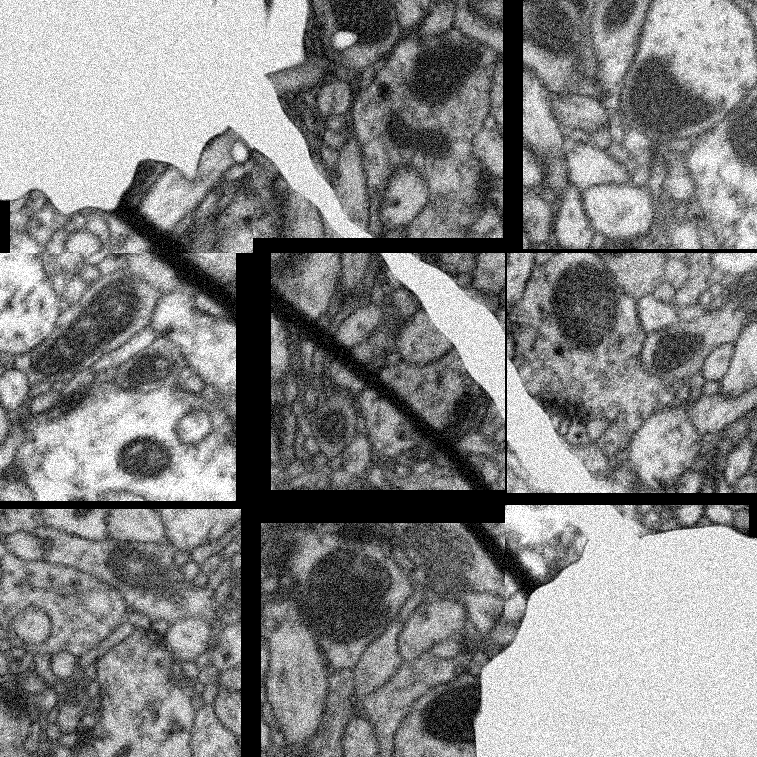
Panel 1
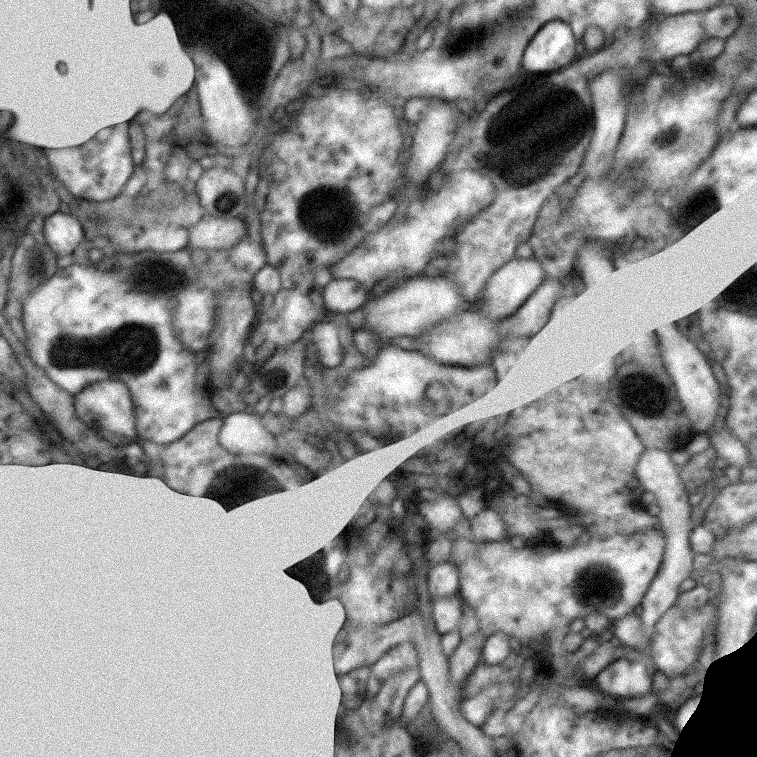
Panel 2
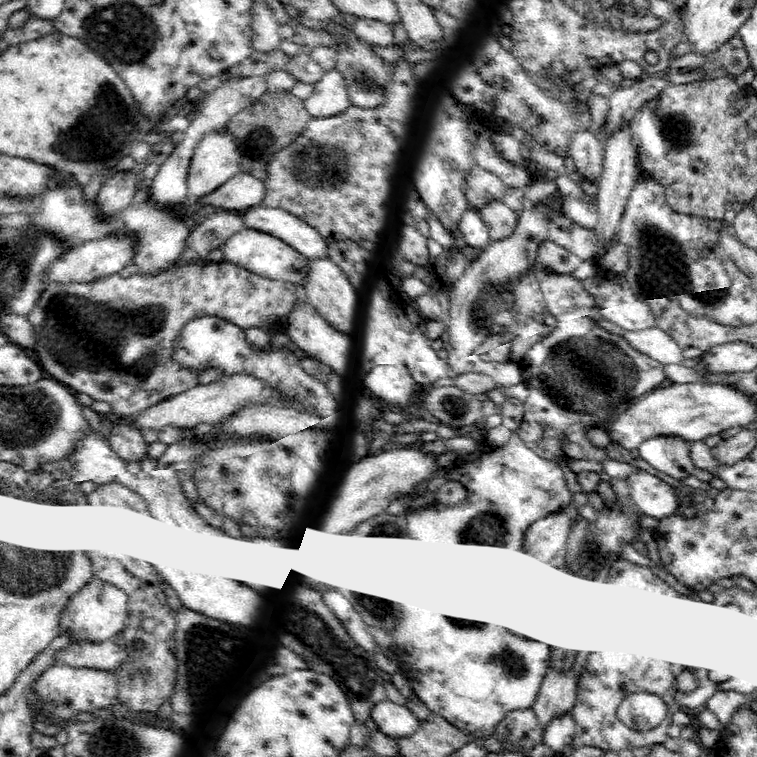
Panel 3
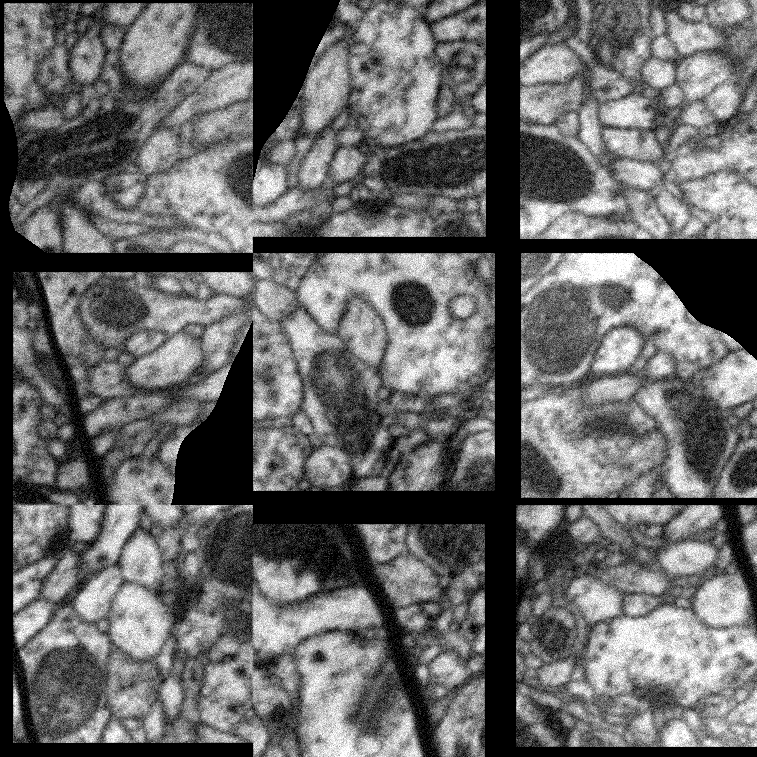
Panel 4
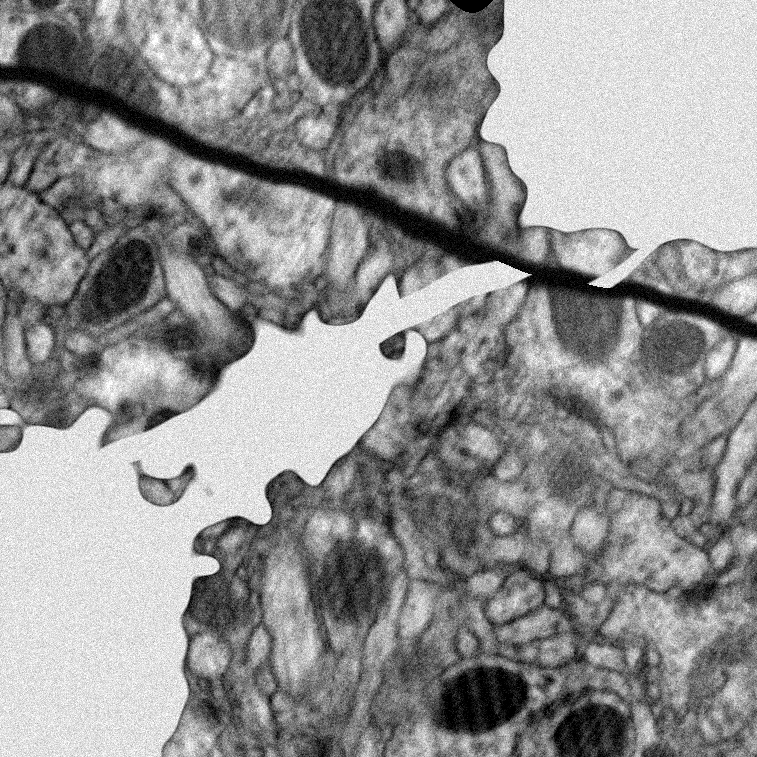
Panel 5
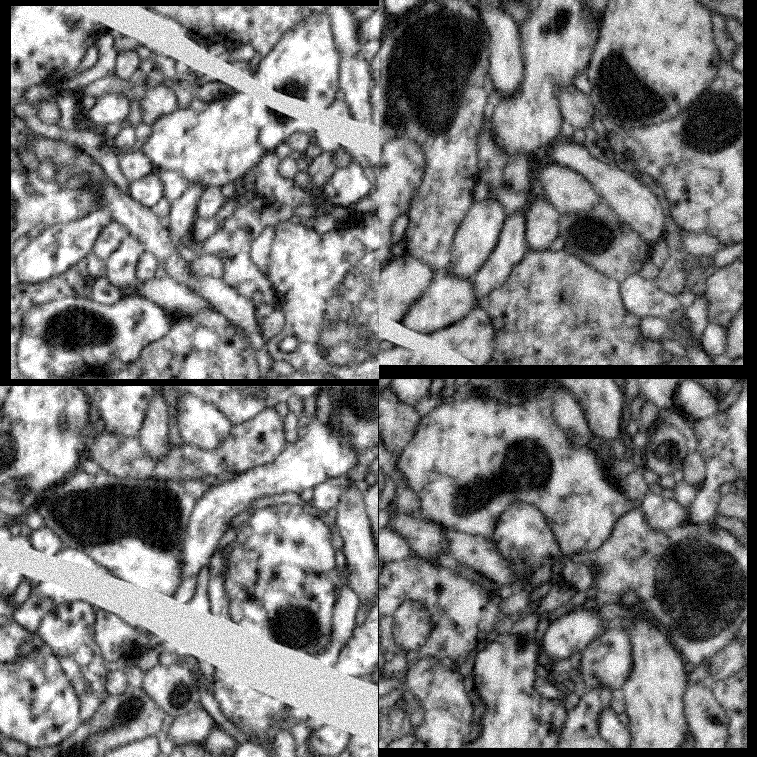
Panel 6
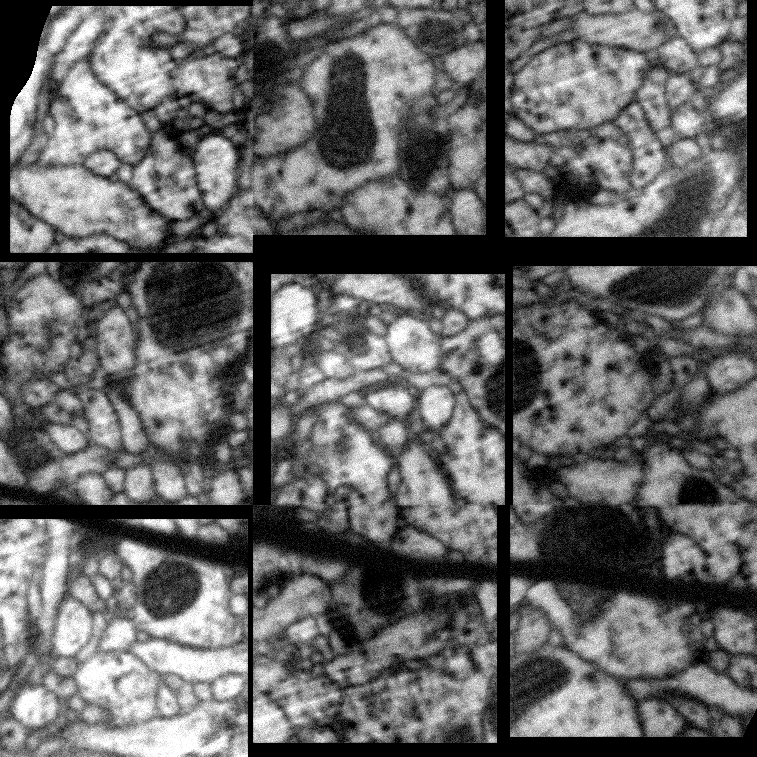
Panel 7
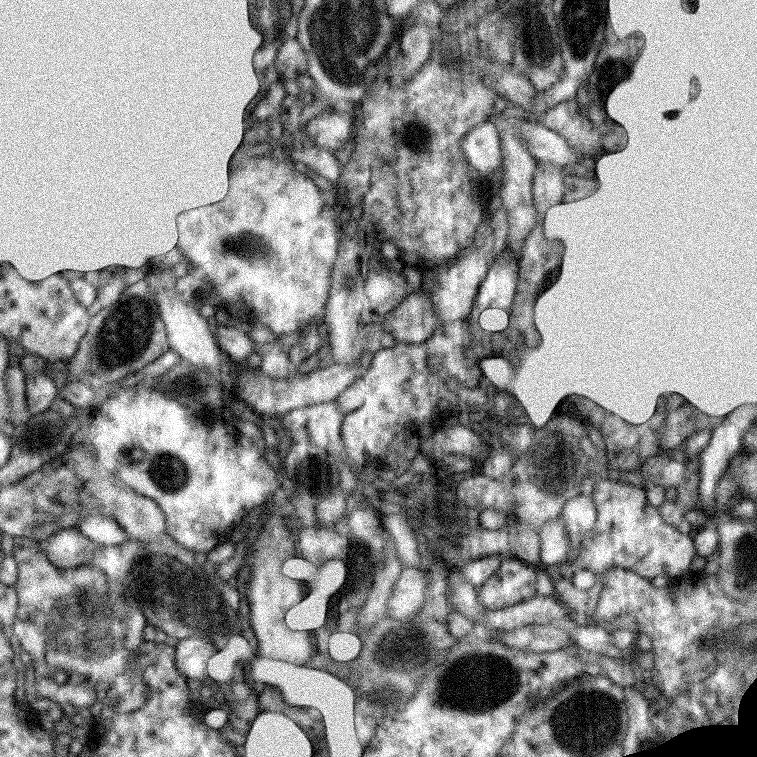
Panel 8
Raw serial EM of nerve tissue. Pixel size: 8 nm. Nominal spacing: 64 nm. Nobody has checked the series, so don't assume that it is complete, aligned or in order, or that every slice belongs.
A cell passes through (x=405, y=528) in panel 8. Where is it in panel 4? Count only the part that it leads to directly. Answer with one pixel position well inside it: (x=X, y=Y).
(x=605, y=85)

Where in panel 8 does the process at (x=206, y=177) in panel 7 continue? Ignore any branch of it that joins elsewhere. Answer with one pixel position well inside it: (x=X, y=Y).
(x=196, y=659)

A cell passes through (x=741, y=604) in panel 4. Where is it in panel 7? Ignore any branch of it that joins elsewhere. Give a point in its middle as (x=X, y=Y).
(x=372, y=514)

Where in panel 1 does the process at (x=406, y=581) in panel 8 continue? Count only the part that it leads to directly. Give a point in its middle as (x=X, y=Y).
(x=434, y=621)

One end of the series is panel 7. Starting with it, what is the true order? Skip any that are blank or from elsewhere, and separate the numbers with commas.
7, 2, 6, 3, 1, 4, 5, 8

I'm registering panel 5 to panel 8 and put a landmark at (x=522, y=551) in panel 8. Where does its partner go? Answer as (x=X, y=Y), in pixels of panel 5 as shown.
(x=530, y=561)

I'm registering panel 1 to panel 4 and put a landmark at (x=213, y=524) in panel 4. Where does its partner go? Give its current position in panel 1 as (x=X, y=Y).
(x=625, y=89)

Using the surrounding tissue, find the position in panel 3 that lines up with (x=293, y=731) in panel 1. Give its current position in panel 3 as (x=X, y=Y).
(x=728, y=414)

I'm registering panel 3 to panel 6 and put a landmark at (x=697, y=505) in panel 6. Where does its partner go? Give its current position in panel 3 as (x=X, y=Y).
(x=502, y=380)

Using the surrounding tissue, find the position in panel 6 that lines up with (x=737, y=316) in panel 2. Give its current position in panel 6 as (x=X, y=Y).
(x=644, y=128)

